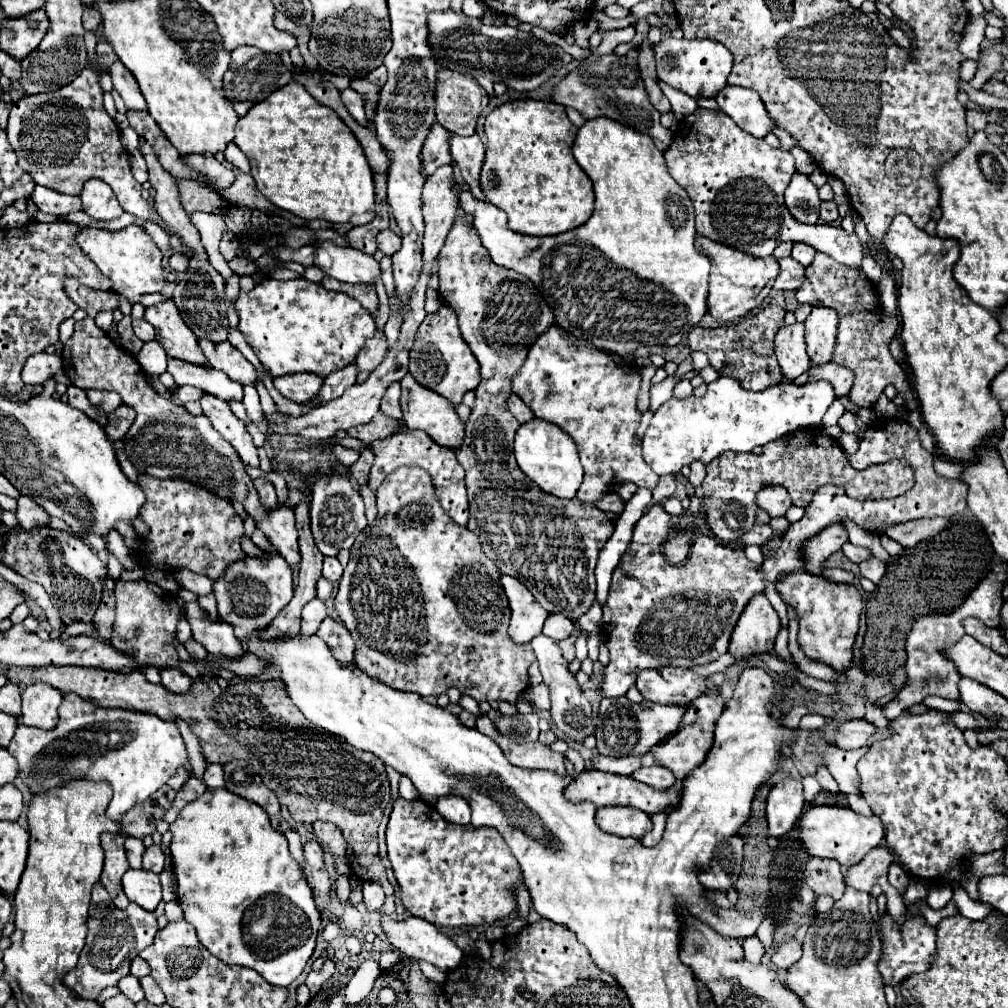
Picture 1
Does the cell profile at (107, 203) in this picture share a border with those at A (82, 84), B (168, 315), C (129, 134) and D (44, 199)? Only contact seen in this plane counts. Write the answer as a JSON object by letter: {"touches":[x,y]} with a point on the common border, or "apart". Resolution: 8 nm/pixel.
{"A":{"touches":[109,186]},"B":"apart","C":"apart","D":{"touches":[81,202]}}

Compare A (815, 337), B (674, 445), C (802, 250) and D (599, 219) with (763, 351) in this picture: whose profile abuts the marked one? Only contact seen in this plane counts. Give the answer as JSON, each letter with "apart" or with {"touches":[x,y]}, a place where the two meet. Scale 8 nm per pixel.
{"A":"apart","B":{"touches":[746,388]},"C":"apart","D":{"touches":[690,329]}}

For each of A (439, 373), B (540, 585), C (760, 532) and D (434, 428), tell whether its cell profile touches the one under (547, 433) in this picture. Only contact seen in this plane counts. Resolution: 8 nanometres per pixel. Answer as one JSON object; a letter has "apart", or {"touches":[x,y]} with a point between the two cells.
{"A":"apart","B":{"touches":[528,476]},"C":"apart","D":"apart"}

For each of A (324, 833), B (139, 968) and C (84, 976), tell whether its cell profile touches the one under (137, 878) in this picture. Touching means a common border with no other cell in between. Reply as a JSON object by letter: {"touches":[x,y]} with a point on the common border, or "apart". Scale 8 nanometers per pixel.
{"A":"apart","B":"apart","C":{"touches":[142,906]}}

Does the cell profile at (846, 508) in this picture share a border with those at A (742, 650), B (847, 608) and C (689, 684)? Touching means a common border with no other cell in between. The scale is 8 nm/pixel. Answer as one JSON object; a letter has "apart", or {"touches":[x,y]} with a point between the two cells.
{"A":{"touches":[738,619]},"B":{"touches":[787,575]},"C":{"touches":[658,668]}}

